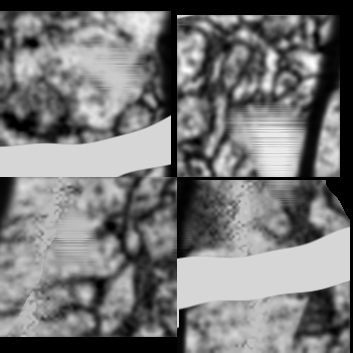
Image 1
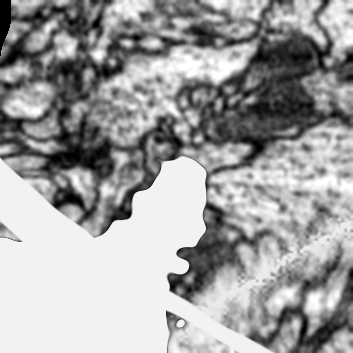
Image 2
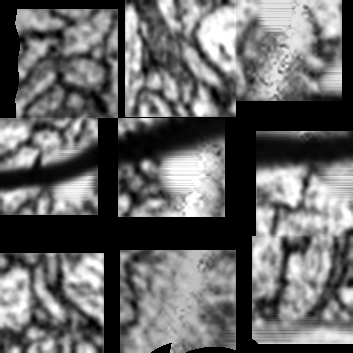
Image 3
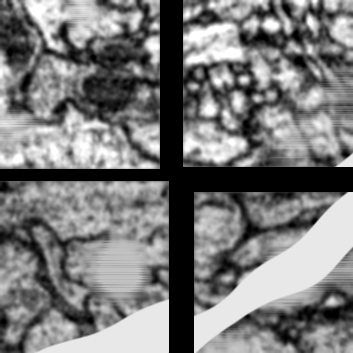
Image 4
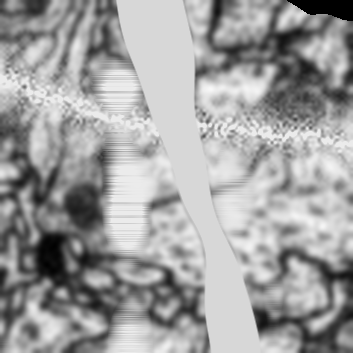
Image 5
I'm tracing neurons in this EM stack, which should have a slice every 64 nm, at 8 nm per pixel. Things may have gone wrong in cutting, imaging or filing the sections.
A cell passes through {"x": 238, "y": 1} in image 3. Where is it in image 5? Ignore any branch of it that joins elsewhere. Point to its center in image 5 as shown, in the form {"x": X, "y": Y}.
{"x": 239, "y": 88}

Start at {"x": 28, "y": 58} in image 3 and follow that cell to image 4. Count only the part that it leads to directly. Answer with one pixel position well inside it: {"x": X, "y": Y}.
{"x": 348, "y": 32}

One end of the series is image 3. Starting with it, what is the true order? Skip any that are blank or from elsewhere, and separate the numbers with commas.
3, 5, 4, 2, 1

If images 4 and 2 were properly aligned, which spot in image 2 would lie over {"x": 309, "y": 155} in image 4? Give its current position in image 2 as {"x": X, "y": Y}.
{"x": 143, "y": 175}

